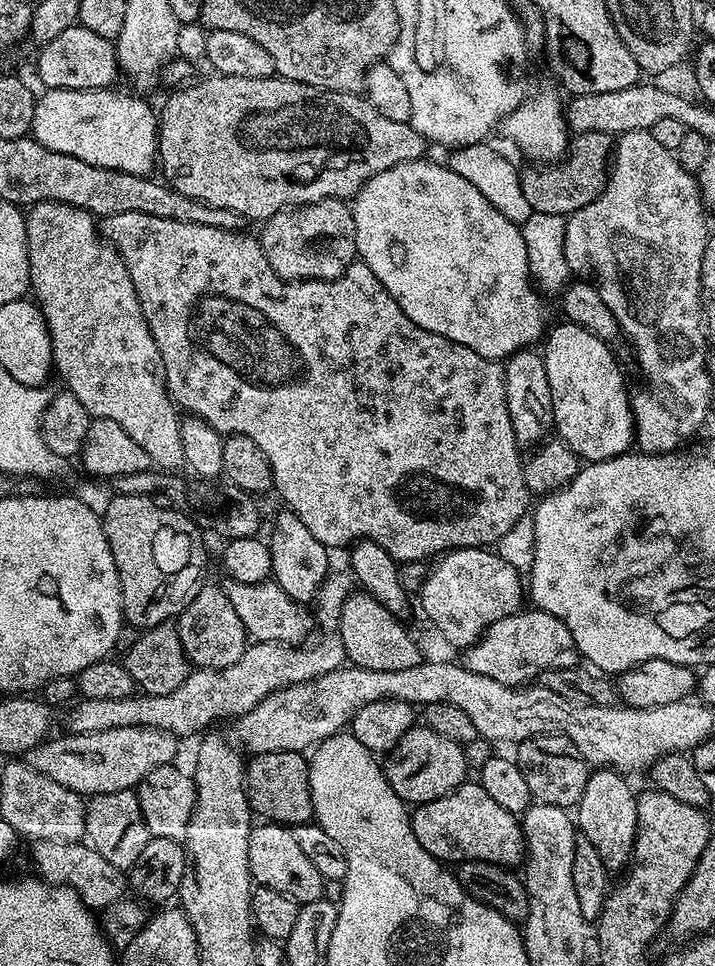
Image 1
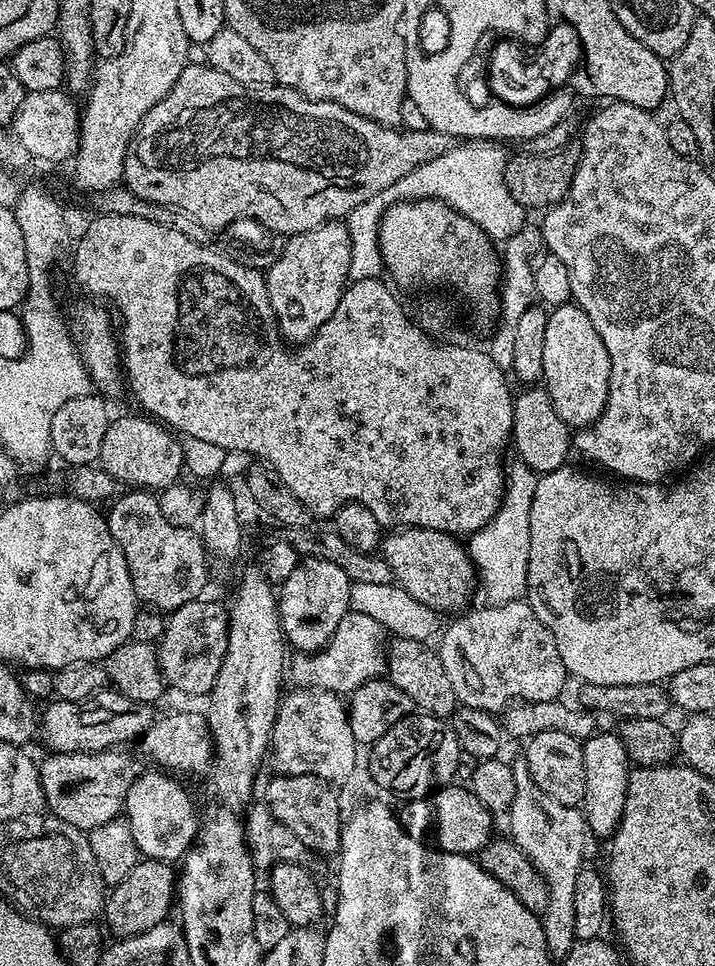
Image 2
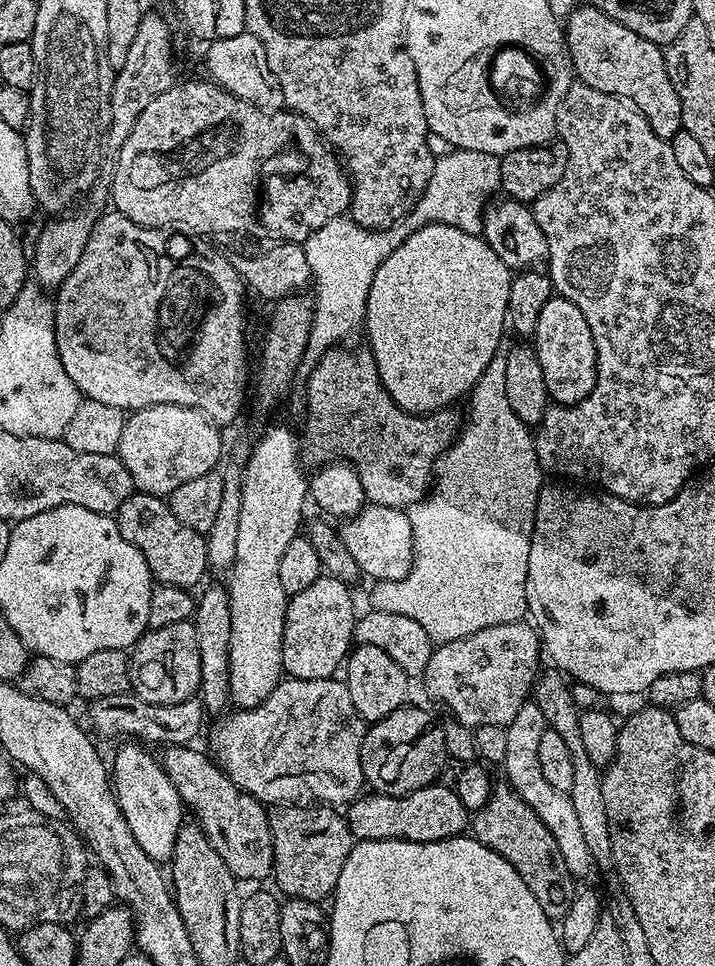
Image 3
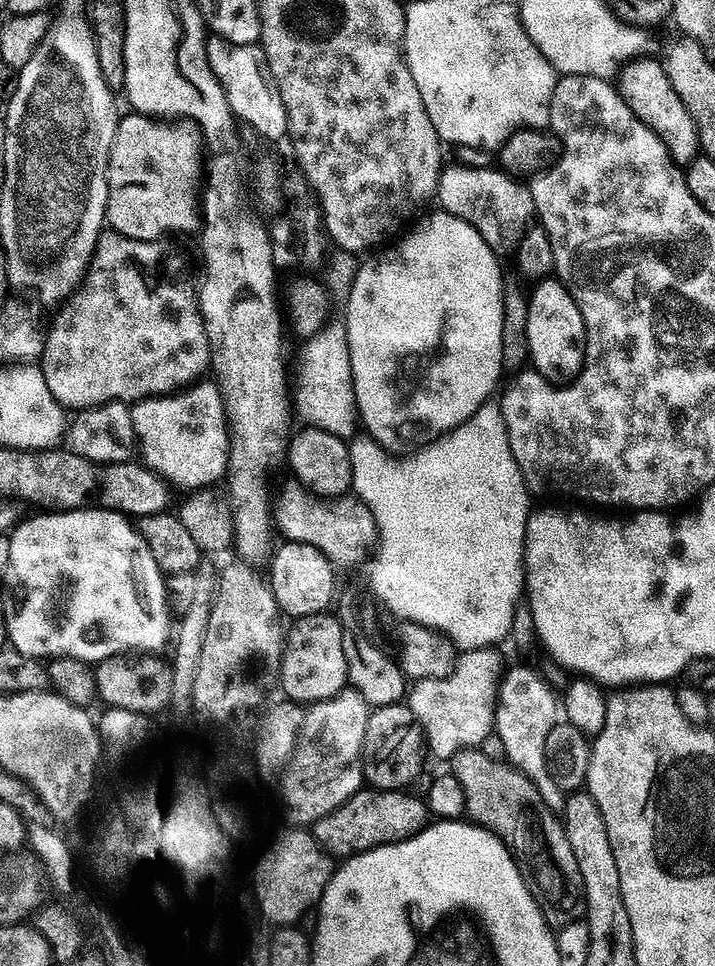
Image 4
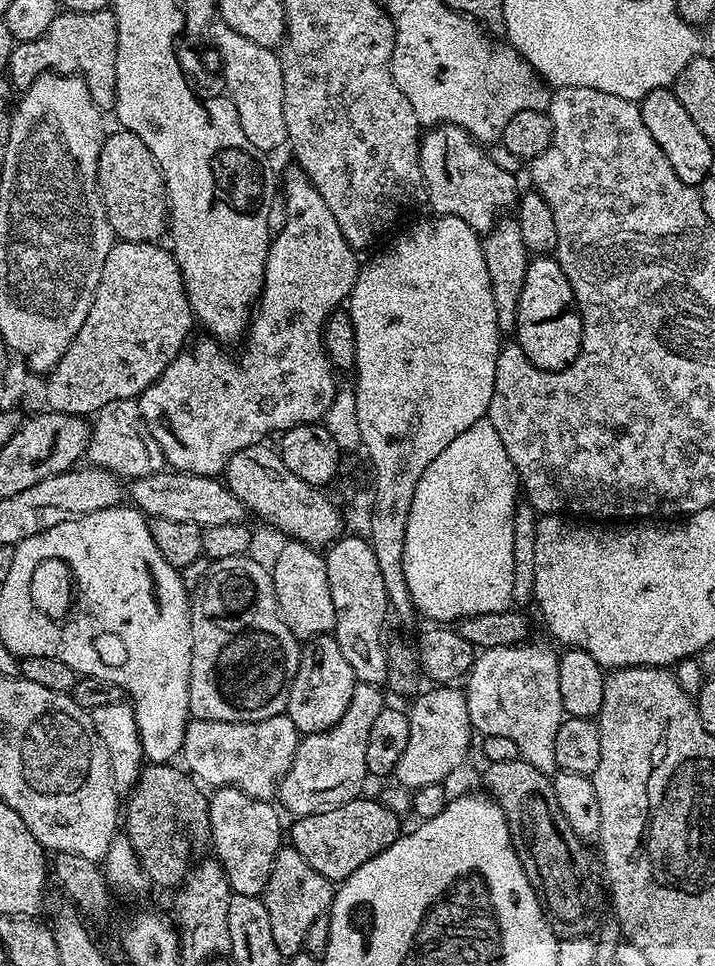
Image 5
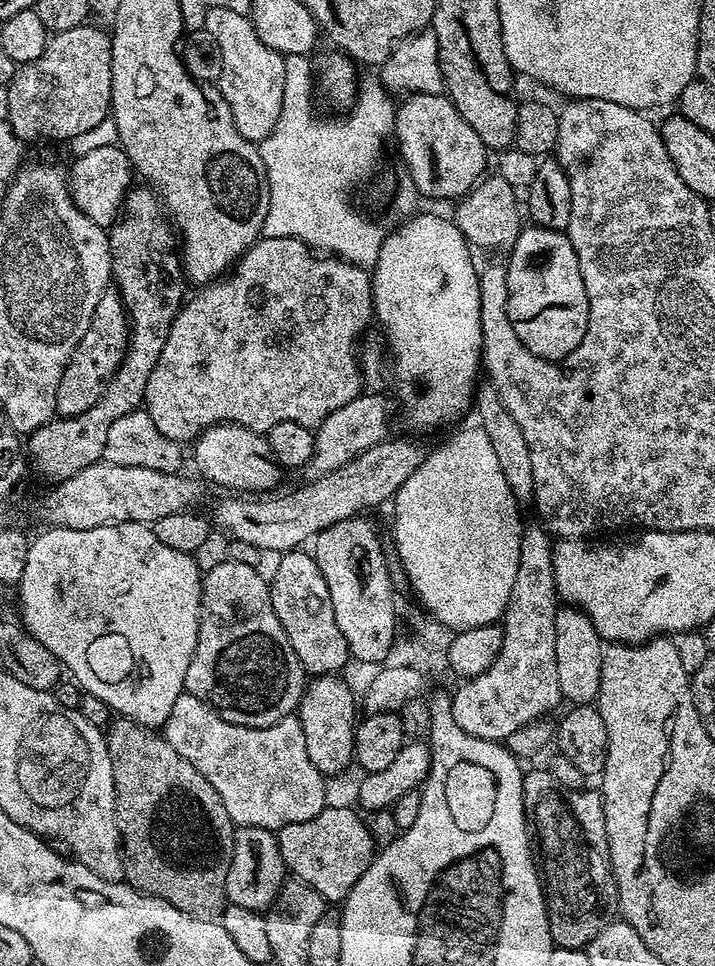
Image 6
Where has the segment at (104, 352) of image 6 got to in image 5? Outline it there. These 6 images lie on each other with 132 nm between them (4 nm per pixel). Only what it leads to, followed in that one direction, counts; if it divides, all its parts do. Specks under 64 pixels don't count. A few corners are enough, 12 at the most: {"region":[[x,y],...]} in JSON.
{"region":[[113,243],[51,411],[139,398],[189,343],[180,268]]}

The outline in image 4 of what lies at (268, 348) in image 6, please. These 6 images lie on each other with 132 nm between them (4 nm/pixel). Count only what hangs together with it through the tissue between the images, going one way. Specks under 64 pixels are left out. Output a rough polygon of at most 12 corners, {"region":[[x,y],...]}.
{"region":[[215,383],[131,405],[139,459],[173,489],[228,470]]}

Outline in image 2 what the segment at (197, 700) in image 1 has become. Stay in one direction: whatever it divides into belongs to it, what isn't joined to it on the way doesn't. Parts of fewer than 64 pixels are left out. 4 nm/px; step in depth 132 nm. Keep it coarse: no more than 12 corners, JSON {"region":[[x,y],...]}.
{"region":[[349,611],[317,652],[296,654],[296,688],[351,694],[386,672],[386,630]]}

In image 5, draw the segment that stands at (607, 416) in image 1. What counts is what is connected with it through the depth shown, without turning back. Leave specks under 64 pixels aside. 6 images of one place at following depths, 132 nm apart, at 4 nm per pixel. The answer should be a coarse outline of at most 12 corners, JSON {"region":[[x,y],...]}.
{"region":[[535,257],[515,343],[544,374],[584,341],[577,289],[559,259]]}

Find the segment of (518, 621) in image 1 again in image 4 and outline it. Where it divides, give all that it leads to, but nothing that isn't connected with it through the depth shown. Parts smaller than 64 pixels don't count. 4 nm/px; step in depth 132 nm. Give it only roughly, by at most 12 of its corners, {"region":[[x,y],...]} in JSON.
{"region":[[495,647],[460,652],[406,703],[444,762],[494,731]]}

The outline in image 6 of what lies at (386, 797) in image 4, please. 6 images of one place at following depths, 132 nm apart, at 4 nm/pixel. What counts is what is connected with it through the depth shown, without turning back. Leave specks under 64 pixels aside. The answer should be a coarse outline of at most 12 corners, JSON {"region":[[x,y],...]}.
{"region":[[351,807],[278,832],[287,871],[344,901],[374,859]]}

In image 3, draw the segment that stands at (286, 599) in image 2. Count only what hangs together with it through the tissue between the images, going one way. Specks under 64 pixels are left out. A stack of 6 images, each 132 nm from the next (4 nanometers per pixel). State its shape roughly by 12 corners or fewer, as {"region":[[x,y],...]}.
{"region":[[321,574],[290,597],[282,662],[330,680],[354,644],[349,585]]}

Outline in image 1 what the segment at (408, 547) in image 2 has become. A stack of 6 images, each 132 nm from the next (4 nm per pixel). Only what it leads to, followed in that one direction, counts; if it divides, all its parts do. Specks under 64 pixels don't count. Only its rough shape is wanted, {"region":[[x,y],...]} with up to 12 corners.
{"region":[[445,551],[418,593],[457,650],[521,611],[526,584],[495,551]]}

